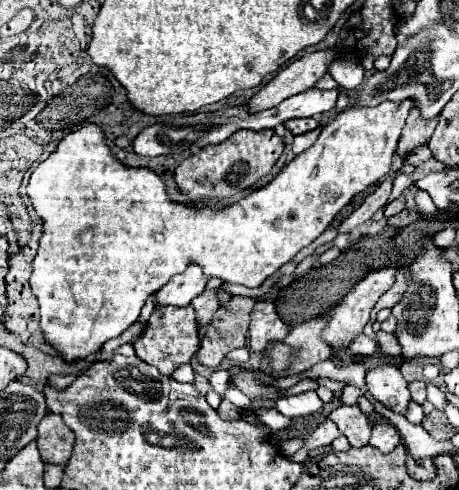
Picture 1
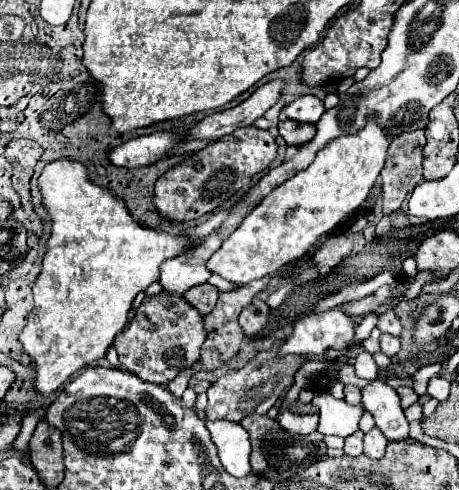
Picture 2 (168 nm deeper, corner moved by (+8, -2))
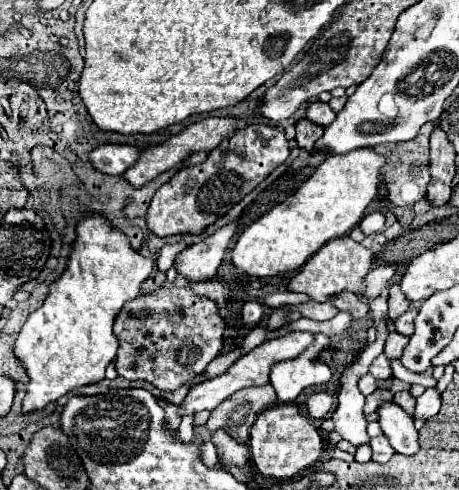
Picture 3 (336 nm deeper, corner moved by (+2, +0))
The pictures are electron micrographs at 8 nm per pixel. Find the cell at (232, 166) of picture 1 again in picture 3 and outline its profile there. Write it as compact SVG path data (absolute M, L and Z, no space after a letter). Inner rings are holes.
M248 125L240 131L236 131L230 139L224 139L204 163L192 165L188 169L178 171L168 183L164 183L150 201L150 207L146 211L146 225L148 229L158 237L170 237L170 235L200 235L204 229L212 223L216 223L220 217L224 217L236 203L240 203L256 185L260 185L276 167L280 167L290 155L290 143L282 129L270 127L270 125Z

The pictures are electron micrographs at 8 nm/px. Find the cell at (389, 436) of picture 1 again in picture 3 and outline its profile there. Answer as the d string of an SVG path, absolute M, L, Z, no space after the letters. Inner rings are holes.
M384 435L372 439L370 447L372 447L372 461L376 463L386 463L396 453Z

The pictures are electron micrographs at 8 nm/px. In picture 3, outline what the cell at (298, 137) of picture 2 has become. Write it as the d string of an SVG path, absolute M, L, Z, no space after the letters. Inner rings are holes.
M302 119L296 125L296 143L298 143L300 149L306 149L308 153L312 153L314 143L322 137L322 133L324 133L324 127L320 127L316 123L310 123L308 119Z

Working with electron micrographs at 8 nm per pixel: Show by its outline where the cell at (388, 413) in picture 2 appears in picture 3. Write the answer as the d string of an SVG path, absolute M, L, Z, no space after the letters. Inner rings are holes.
M382 403L378 409L378 423L388 437L396 453L414 455L418 453L418 431L414 429L414 419L406 415L396 403Z

